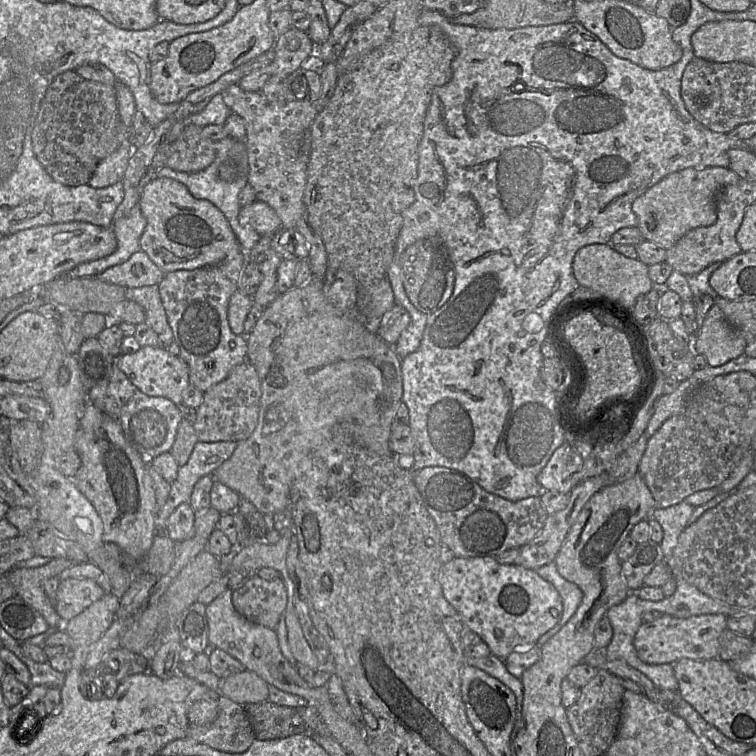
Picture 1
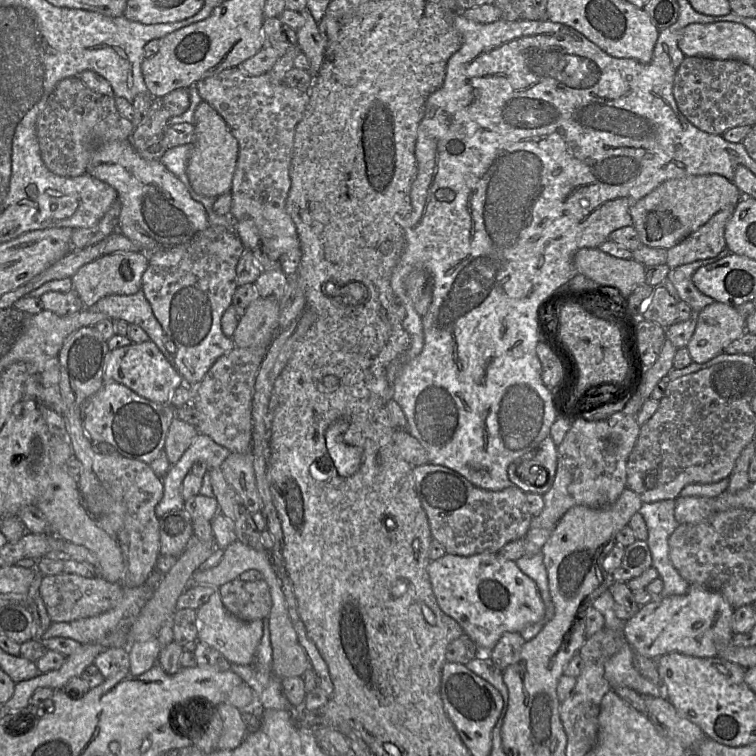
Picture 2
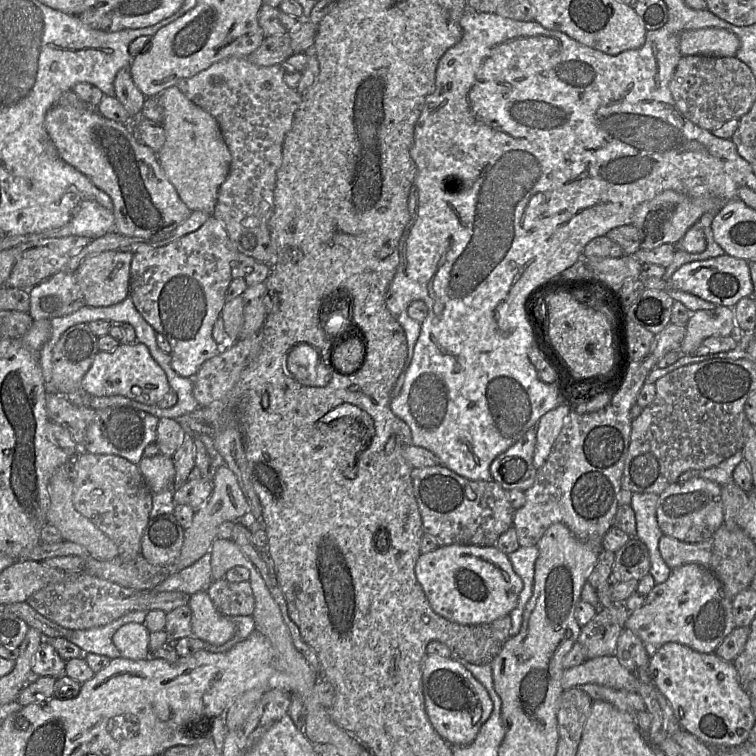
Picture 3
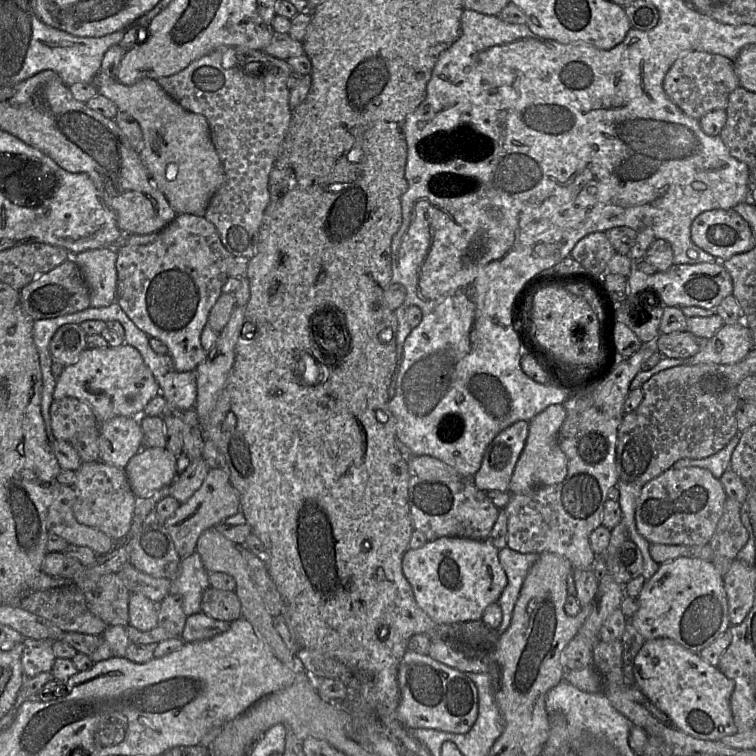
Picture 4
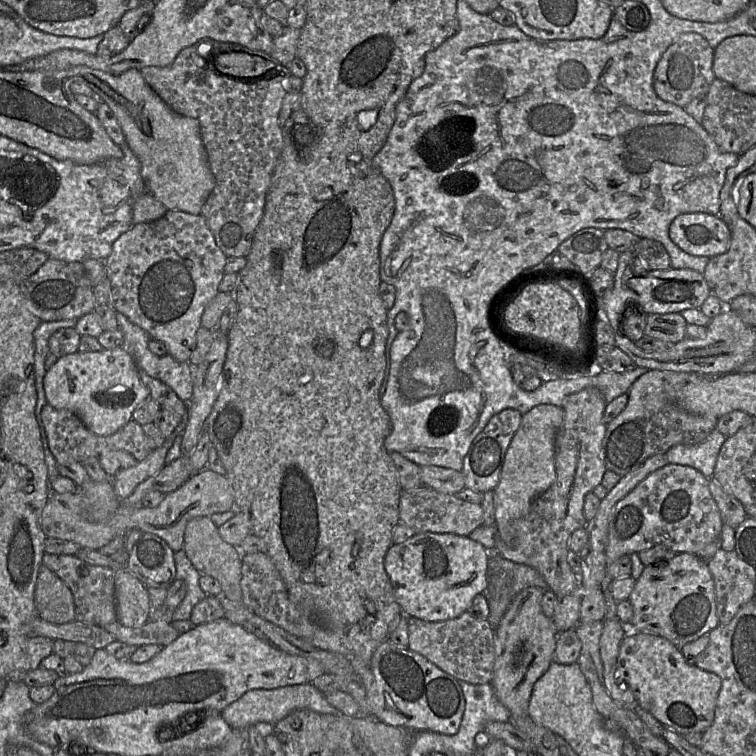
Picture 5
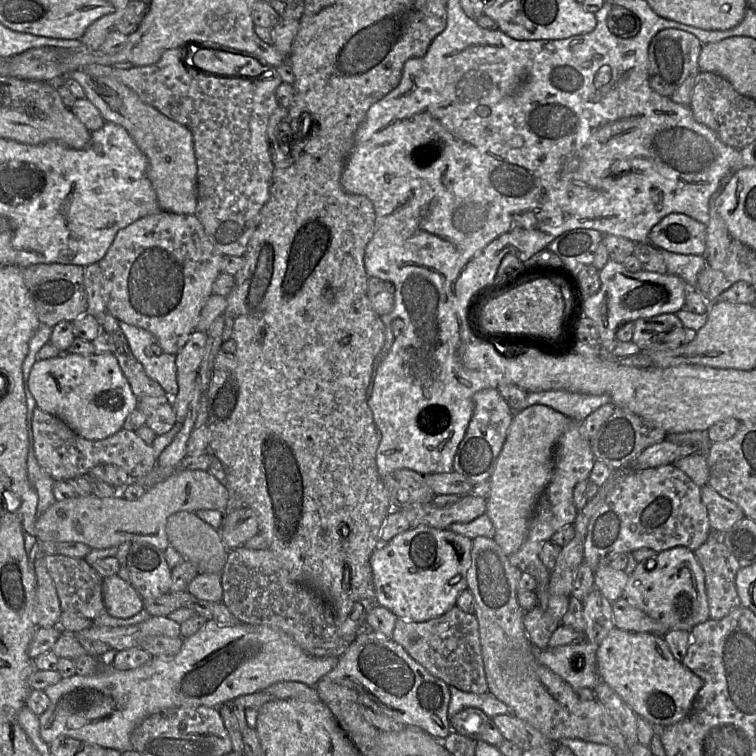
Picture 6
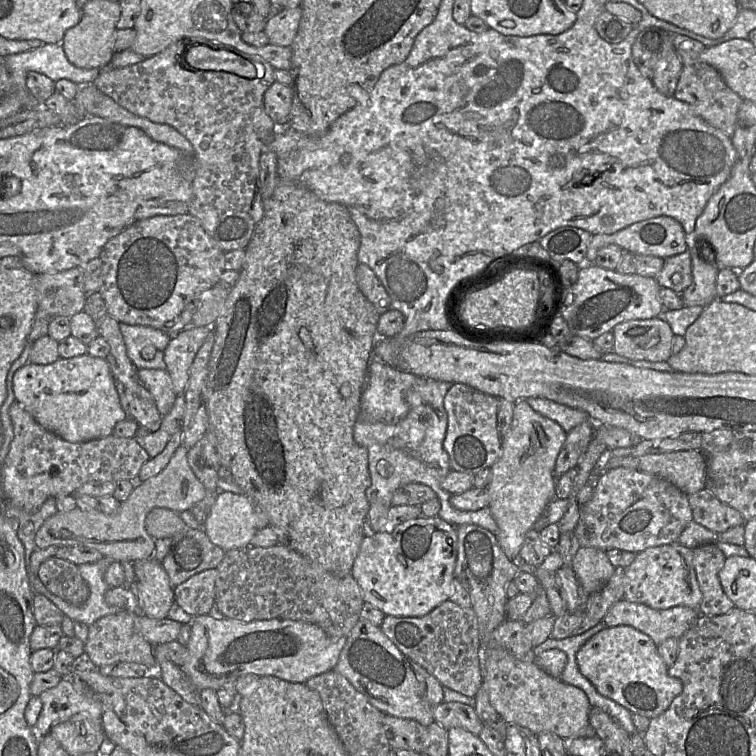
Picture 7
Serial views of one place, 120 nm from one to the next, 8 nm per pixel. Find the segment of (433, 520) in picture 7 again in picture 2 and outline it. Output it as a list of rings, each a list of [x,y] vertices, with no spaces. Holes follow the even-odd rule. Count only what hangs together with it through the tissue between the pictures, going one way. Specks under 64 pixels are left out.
[[[446,553],[432,560],[427,567],[434,595],[441,610],[456,620],[478,647],[492,650],[504,633],[516,632],[545,618],[546,608],[536,583],[526,576],[514,561],[504,559],[498,553],[480,553],[460,556]]]

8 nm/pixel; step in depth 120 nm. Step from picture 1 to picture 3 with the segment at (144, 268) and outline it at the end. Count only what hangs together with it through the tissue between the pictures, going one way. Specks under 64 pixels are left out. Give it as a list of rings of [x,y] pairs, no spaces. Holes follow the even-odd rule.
[[[105,251],[80,263],[74,274],[85,306],[112,306],[129,296],[132,257],[132,252]]]

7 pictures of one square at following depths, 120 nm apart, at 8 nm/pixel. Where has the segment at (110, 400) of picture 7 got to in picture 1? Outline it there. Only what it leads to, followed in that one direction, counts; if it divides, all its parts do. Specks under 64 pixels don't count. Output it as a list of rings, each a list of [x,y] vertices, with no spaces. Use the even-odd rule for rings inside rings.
[[[142,346],[135,353],[115,357],[115,364],[144,394],[165,397],[176,405],[182,404],[183,392],[191,385],[188,364],[163,346]]]

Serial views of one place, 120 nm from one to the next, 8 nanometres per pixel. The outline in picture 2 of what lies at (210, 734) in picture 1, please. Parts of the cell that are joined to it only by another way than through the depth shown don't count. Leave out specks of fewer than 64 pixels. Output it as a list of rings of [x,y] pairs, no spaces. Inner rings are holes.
[[[229,703],[217,706],[223,727],[217,744],[217,750],[229,750],[238,747],[248,734],[241,711]]]

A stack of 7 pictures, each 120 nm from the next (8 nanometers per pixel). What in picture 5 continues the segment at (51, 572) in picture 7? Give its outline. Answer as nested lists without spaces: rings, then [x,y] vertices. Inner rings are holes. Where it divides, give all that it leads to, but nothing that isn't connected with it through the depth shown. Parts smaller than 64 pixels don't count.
[[[44,553],[42,564],[61,579],[70,589],[74,601],[75,620],[103,627],[117,621],[115,573],[112,567],[87,564],[75,555]]]

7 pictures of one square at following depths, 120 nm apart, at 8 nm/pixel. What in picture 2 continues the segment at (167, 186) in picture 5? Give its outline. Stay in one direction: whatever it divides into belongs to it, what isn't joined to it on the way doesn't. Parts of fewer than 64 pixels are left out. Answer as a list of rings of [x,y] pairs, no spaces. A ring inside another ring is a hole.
[[[204,101],[195,109],[193,125],[195,141],[186,169],[189,183],[196,193],[217,198],[231,189],[239,153],[238,141],[223,117]]]

